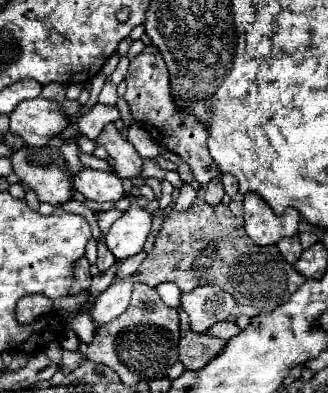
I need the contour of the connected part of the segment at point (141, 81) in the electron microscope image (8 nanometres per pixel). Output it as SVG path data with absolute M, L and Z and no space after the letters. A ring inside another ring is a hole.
M146 46L136 58L130 60L130 68L126 74L126 94L124 94L132 118L150 132L150 136L166 150L178 154L192 170L194 180L200 186L206 186L212 178L220 176L220 168L212 160L208 152L208 128L196 120L192 114L180 112L180 106L172 98L172 88L170 88L170 76L166 62L156 46Z

